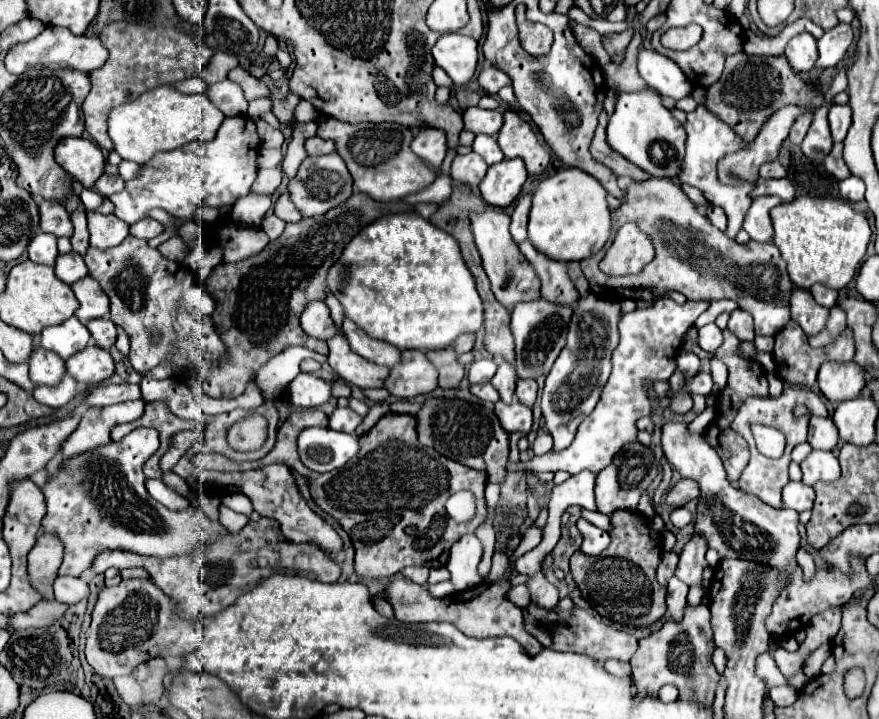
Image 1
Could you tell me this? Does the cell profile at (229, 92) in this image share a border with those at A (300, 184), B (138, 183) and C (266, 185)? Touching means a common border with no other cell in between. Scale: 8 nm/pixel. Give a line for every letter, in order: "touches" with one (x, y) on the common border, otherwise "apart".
A: apart
B: touches (235, 115)
C: apart

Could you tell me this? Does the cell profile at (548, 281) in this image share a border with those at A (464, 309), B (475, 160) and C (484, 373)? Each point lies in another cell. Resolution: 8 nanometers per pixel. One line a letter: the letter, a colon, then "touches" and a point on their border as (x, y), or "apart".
A: apart
B: apart
C: apart

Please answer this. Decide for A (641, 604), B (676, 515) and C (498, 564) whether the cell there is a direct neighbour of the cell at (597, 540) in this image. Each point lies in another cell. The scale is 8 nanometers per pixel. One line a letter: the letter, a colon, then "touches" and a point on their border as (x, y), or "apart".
A: touches (588, 554)
B: apart
C: apart

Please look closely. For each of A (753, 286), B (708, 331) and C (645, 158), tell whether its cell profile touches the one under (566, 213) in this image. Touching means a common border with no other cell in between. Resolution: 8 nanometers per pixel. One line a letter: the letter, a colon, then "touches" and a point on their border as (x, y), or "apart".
A: touches (589, 255)
B: apart
C: apart

